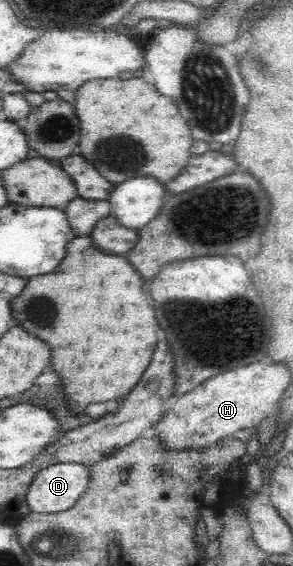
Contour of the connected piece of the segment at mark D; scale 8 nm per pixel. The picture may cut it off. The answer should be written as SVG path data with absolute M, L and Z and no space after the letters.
M81 463L46 466L30 482L25 502L36 513L66 511L87 490L88 480L89 468Z

